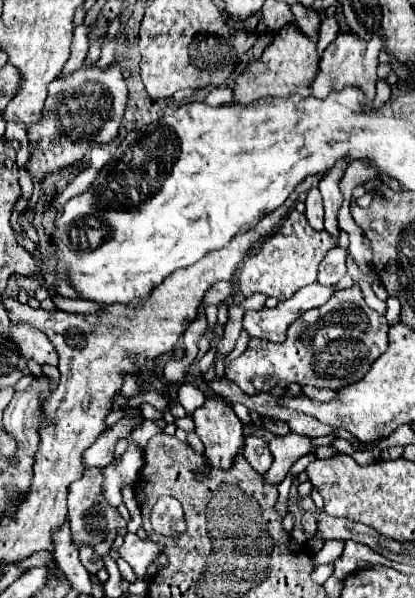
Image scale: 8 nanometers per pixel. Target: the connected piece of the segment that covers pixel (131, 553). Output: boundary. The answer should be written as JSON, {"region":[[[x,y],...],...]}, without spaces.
{"region":[[[127,533],[123,537],[123,545],[119,547],[119,555],[131,565],[137,579],[145,577],[147,567],[163,553],[163,547],[151,539],[139,539],[135,533]]]}

